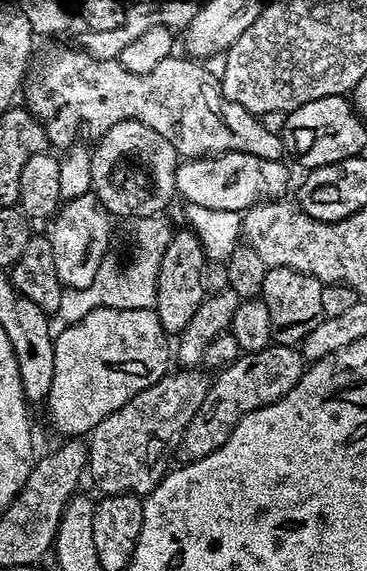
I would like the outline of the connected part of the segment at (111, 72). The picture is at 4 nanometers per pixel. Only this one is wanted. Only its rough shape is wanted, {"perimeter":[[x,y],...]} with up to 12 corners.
{"perimeter":[[68,48],[24,80],[68,150],[137,120],[180,158],[284,160],[279,131],[225,100],[203,63],[150,74]]}

